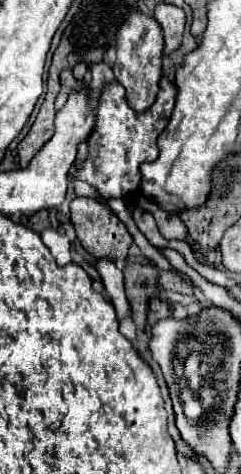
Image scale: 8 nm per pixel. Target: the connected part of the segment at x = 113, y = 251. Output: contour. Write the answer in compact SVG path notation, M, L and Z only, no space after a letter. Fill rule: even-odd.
M76 197L70 203L70 221L76 229L76 237L82 243L82 247L96 259L108 259L108 261L118 261L118 259L126 259L130 245L132 245L132 235L128 233L126 225L112 213L112 209L100 205L98 201L90 199L90 197Z

